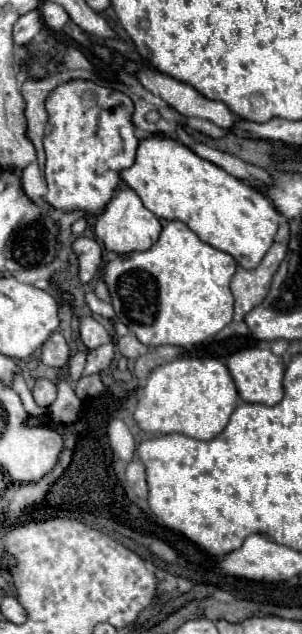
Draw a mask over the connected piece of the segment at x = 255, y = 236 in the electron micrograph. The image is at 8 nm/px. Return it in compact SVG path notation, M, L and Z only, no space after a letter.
M156 135L152 139L144 139L138 147L136 163L130 169L122 171L122 181L138 193L144 207L150 209L158 219L168 219L168 221L178 219L178 221L186 223L204 243L208 243L224 253L230 253L236 259L236 263L244 269L256 269L260 265L262 257L266 255L266 251L270 249L270 245L274 243L280 215L276 213L272 203L254 187L232 177L218 165L214 165L206 159L200 159L188 147L184 147L182 143L178 143L174 139L160 137L160 135Z

